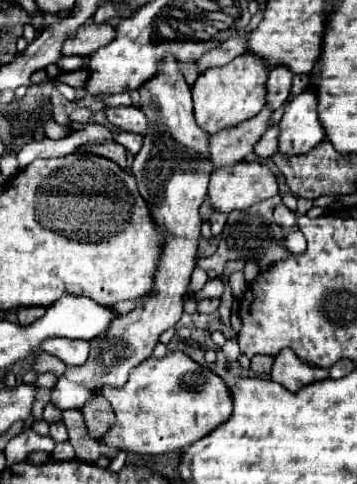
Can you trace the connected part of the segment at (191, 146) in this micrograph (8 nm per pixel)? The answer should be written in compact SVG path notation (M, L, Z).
M169 60L169 64L165 64L165 68L161 68L161 72L157 72L157 76L153 76L153 80L147 80L139 88L139 92L141 92L141 104L143 104L141 110L145 112L145 116L147 116L149 124L153 124L153 128L149 128L149 132L145 134L143 148L135 156L131 172L137 178L137 186L139 186L141 196L145 196L147 204L151 206L155 222L161 228L165 228L173 238L167 238L165 252L161 256L161 270L157 270L157 286L153 288L155 296L145 306L137 306L129 314L123 314L121 320L117 320L117 324L113 324L113 328L109 328L109 332L105 336L101 336L101 340L93 340L89 360L81 368L67 368L65 374L51 388L51 404L59 410L81 410L87 400L95 398L101 392L103 386L121 388L127 382L129 372L151 356L155 344L159 342L159 336L167 328L173 328L177 324L177 320L181 318L181 314L183 314L183 294L189 286L189 278L191 278L191 272L195 268L197 246L199 246L199 236L201 236L199 206L207 196L207 184L209 184L209 178L215 170L215 166L209 158L209 138L211 136L195 122L191 90L187 86L183 74L179 72L179 66L173 64L173 60Z

